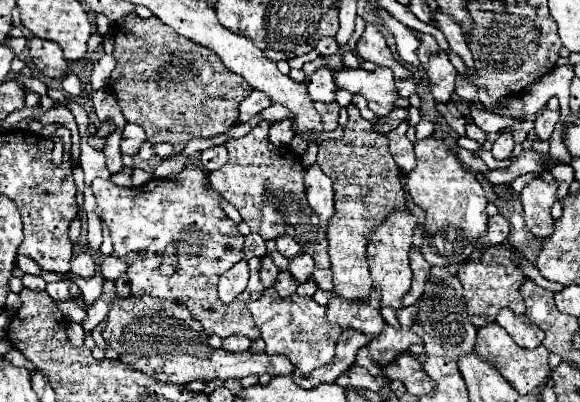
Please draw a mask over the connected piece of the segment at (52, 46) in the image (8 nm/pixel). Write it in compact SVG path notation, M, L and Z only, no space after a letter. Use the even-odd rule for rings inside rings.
M34 36L30 40L30 56L36 68L48 78L64 78L68 74L68 62L62 54L62 48L52 40Z

